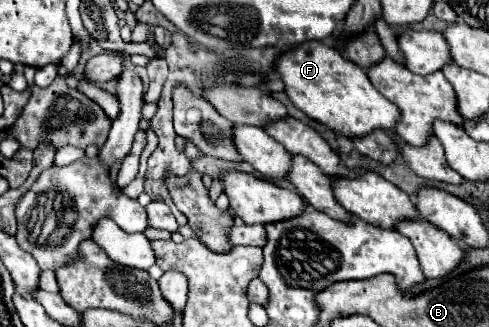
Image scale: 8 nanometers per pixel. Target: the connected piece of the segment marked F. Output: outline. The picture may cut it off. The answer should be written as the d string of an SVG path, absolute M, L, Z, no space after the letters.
M306 42L300 48L284 52L284 60L276 64L276 70L286 84L286 94L292 104L330 130L346 138L364 138L376 128L396 132L400 110L376 92L364 68L356 68L356 64L344 60L336 48L322 42Z

